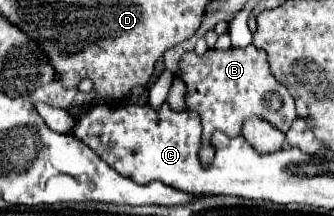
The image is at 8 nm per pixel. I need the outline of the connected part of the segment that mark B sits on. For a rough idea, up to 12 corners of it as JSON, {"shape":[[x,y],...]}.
{"shape":[[246,48],[182,58],[188,108],[204,126],[242,132],[250,116],[288,132],[294,98],[266,54]]}

